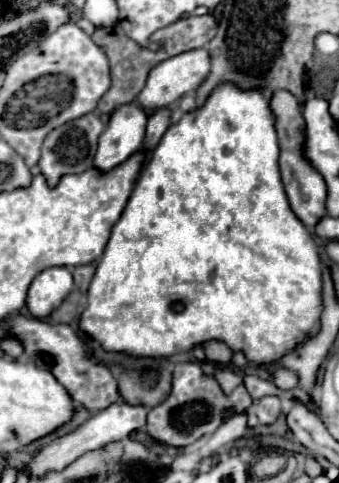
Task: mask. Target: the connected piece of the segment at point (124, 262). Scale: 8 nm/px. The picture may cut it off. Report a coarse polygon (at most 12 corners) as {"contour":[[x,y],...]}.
{"contour":[[269,93],[167,129],[79,329],[149,359],[273,365],[323,263]]}

